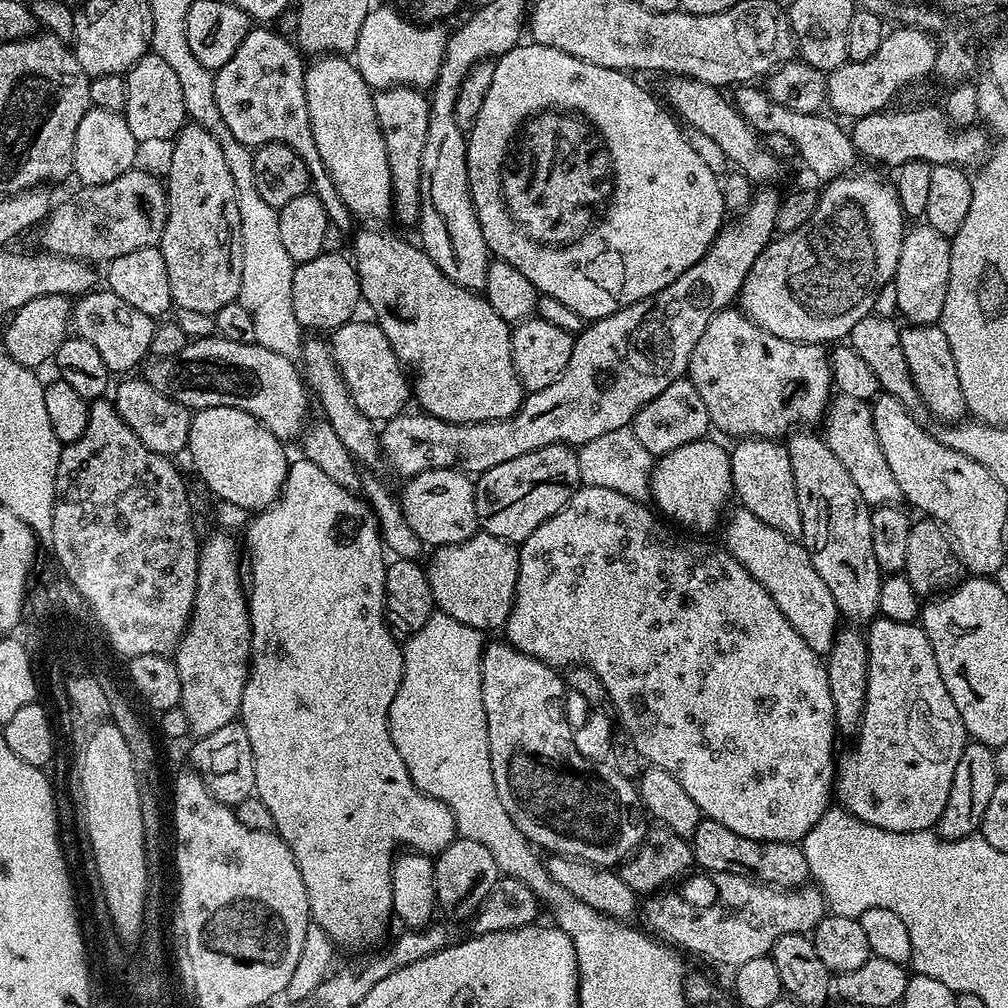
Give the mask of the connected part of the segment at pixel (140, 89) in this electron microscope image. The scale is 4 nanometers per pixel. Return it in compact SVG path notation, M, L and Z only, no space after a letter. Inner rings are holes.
M149 51L147 56L138 58L134 67L129 68L124 76L126 82L126 102L123 117L130 134L141 145L151 140L171 142L176 139L180 129L186 123L188 111L186 102L182 102L182 85L174 75L174 70L166 63L166 58L159 51Z

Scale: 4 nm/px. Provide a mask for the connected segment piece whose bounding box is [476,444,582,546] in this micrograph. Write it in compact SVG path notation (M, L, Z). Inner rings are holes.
M566 444L542 446L538 450L530 450L530 454L522 454L522 458L510 458L506 470L493 471L490 479L496 488L488 488L485 492L483 489L478 496L476 523L479 531L489 532L494 534L494 538L508 540L517 546L523 544L527 536L534 534L534 530L538 530L538 526L542 526L542 522L546 522L546 518L558 514L558 510L562 510L566 506L566 502L570 502L570 498L582 484L577 449ZM543 468L544 473L539 476L539 472ZM523 472L525 472L525 482L532 484L529 486L528 492L530 495L536 496L537 500L537 516L532 521L516 520L515 514L508 512L512 508L512 500L508 496L520 496L524 492L522 485L512 484L512 476L520 476Z

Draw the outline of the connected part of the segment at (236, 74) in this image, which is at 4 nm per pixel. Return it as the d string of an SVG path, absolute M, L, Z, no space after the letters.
M254 26L234 52L234 57L215 71L214 94L219 113L236 140L248 147L273 143L290 146L302 158L311 189L322 202L329 223L334 226L354 224L352 212L342 202L313 140L305 96L306 64L301 60L302 54L289 37L286 39L268 28L271 27Z

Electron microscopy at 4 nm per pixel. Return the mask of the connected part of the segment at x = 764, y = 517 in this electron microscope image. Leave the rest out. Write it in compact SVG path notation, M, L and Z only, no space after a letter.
M744 438L735 449L731 449L732 457L732 491L735 499L739 501L743 508L754 518L766 522L774 530L793 538L800 538L802 530L802 513L799 509L797 491L794 482L794 470L791 469L790 454L783 443L772 438Z

